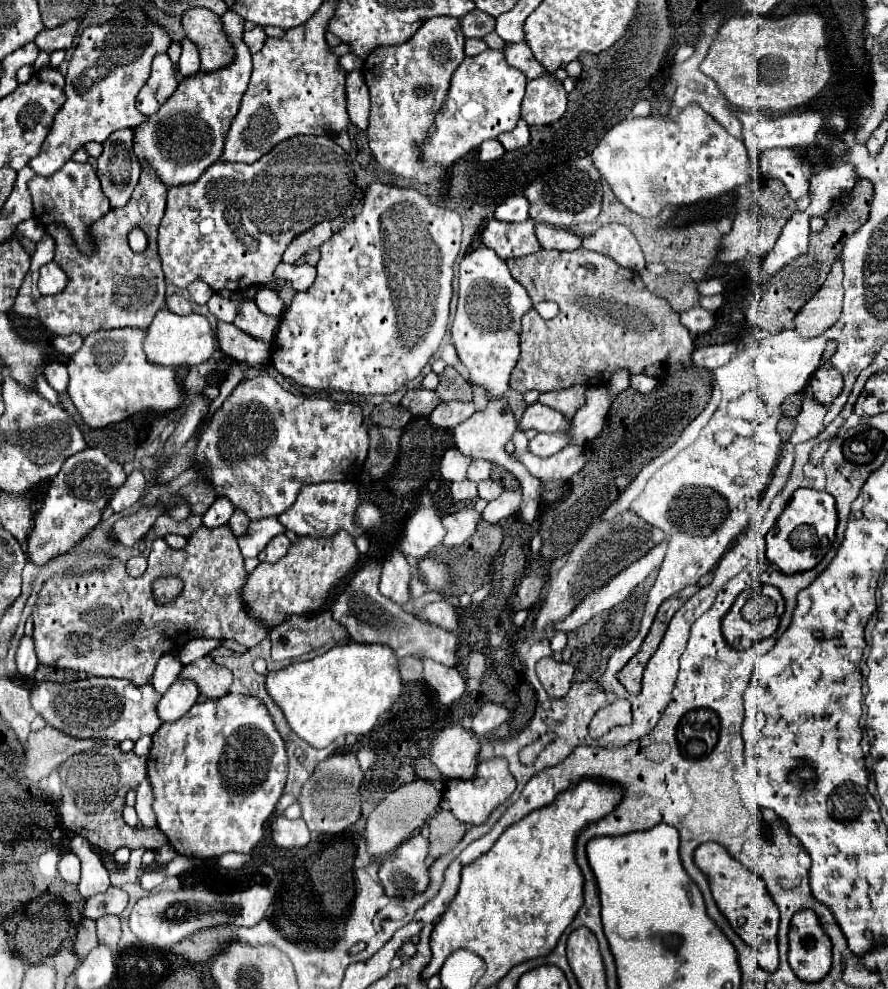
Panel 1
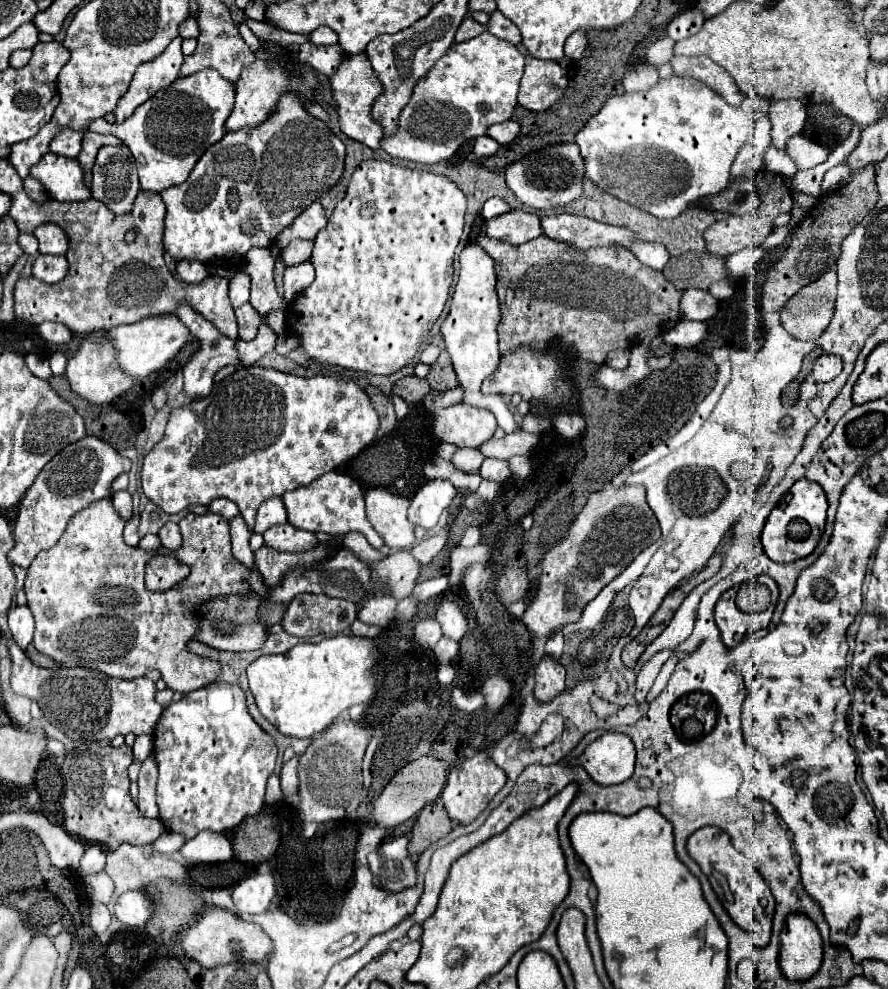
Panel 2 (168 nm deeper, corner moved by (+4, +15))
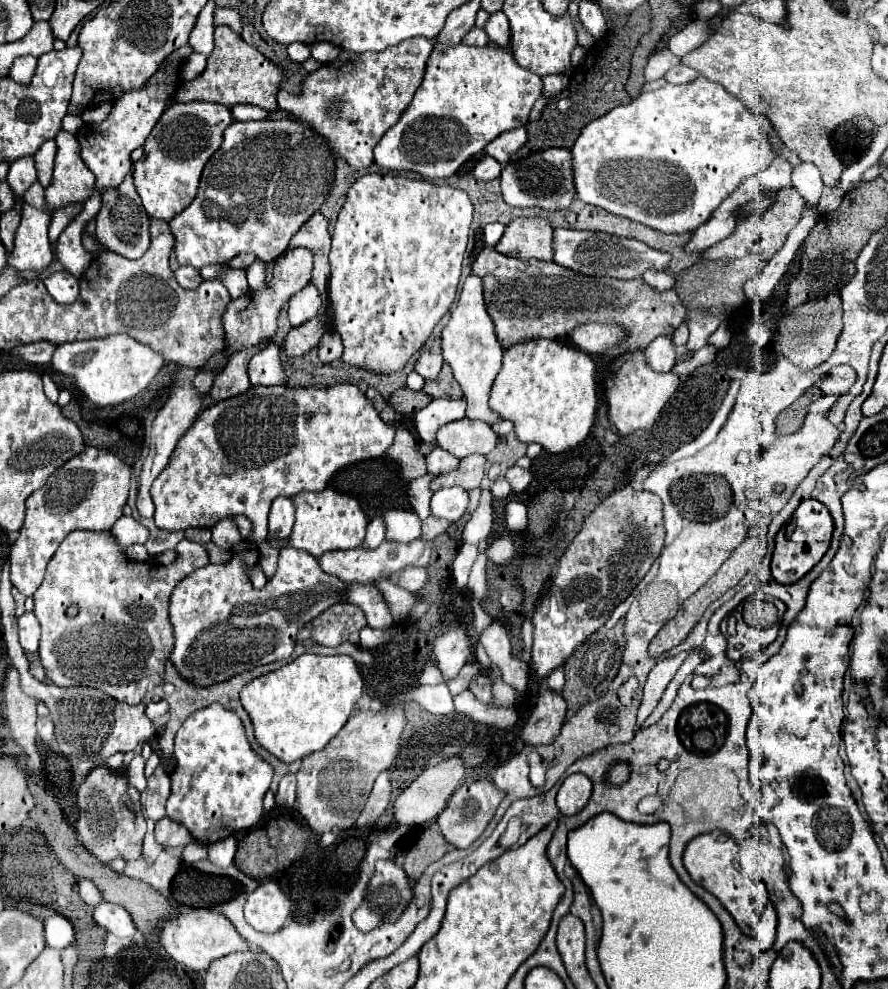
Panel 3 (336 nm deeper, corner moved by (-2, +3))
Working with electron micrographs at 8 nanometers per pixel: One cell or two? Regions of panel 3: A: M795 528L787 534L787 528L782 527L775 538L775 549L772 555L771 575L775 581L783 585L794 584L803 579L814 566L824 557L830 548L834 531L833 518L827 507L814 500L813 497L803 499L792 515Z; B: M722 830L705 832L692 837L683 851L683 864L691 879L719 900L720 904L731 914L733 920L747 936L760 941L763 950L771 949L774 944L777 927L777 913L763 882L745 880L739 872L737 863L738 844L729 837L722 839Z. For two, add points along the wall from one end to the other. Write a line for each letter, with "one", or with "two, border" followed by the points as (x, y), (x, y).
A: one
B: one

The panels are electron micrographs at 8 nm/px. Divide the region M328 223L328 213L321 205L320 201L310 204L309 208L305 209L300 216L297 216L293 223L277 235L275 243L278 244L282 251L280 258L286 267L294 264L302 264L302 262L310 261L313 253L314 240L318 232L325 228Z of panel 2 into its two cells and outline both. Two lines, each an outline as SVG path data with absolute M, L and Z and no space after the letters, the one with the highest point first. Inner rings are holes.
M320 201L310 204L309 208L305 209L300 216L297 216L293 223L277 235L275 243L280 248L289 245L291 240L299 238L306 240L315 240L318 232L325 228L328 223L328 213L321 205Z
M293 239L289 245L282 248L280 258L286 267L310 261L313 253L314 241L306 239Z

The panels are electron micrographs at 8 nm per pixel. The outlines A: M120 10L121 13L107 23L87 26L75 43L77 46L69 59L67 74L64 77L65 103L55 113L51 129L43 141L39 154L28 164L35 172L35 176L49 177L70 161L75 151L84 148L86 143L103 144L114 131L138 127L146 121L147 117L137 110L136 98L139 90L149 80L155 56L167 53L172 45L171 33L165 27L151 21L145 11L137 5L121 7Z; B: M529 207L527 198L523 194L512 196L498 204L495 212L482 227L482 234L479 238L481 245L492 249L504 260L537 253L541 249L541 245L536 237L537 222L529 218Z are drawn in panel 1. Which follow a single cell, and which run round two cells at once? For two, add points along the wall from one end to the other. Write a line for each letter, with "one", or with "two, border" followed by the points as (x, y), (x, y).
A: one
B: two, border (491, 217), (506, 222), (519, 222), (527, 218), (529, 219)

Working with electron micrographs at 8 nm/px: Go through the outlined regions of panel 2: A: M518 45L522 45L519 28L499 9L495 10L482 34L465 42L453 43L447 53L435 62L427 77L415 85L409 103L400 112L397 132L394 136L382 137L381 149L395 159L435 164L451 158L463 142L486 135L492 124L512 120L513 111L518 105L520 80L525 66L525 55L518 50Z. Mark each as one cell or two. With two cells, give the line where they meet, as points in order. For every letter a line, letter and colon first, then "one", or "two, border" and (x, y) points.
A: two, border (486, 29), (496, 37), (509, 41), (517, 47)

